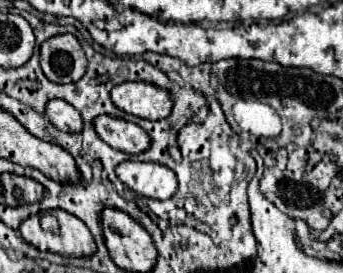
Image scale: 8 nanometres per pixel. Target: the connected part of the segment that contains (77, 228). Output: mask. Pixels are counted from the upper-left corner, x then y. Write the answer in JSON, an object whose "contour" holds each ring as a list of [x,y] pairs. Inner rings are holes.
{"contour":[[[55,208],[51,214],[59,222],[57,232],[43,230],[39,224],[39,214],[33,214],[19,226],[19,234],[23,236],[23,240],[39,250],[57,252],[63,256],[89,256],[95,252],[95,242],[85,222],[77,220],[77,216],[69,212],[61,212],[61,208]]]}

